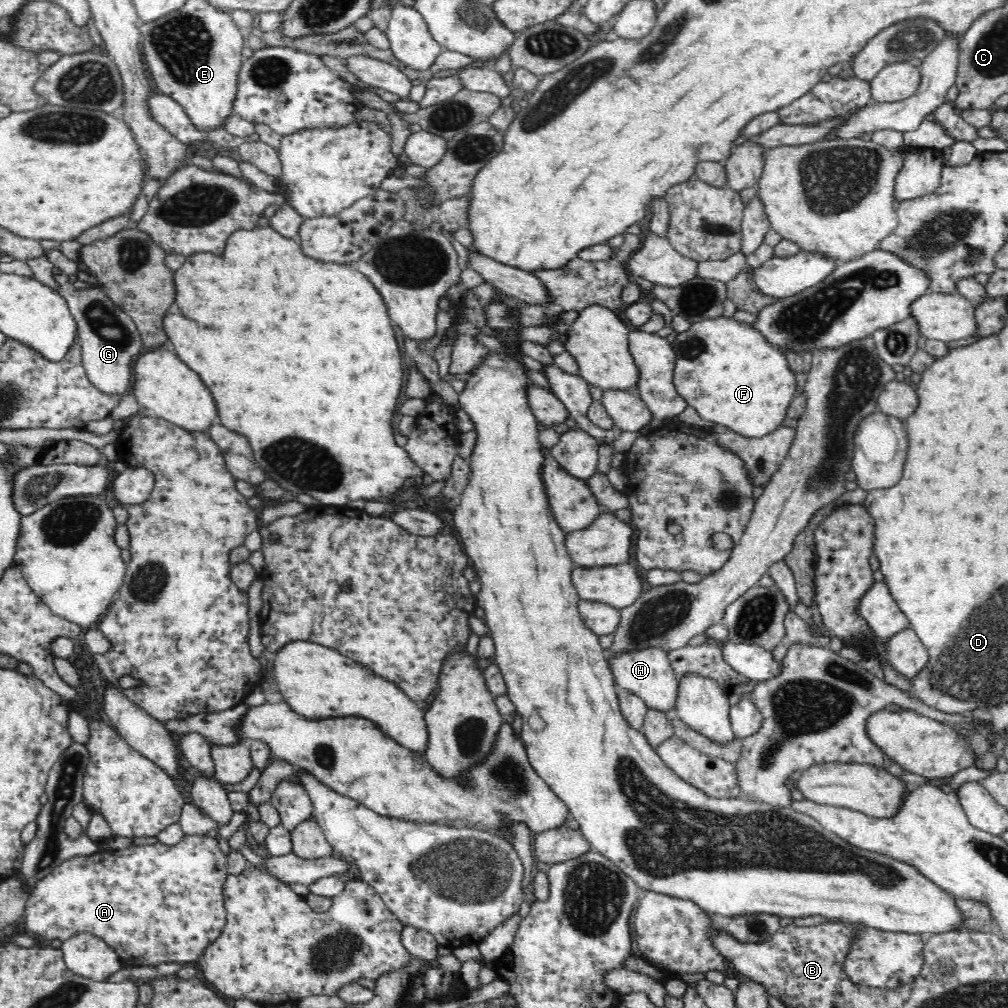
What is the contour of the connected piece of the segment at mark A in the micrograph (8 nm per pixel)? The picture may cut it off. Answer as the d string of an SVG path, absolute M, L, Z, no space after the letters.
M184 836L182 841L176 845L164 845L158 841L152 846L132 846L125 850L100 850L91 856L76 856L64 862L60 862L60 866L56 866L53 872L46 874L43 880L40 880L30 892L28 900L25 904L25 928L27 932L40 936L42 940L47 943L52 940L66 941L68 937L78 932L90 932L94 936L105 940L106 944L110 946L120 956L125 965L133 966L148 966L158 963L187 963L196 960L204 948L212 942L212 939L217 937L219 930L223 926L223 888L224 876L228 874L226 866L227 856L222 853L216 838L211 836Z

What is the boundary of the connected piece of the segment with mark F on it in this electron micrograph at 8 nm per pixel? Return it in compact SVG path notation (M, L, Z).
M722 316L692 322L687 332L675 333L671 384L704 420L738 435L762 437L783 425L798 382L786 356L776 347L762 344L750 330L745 322Z

